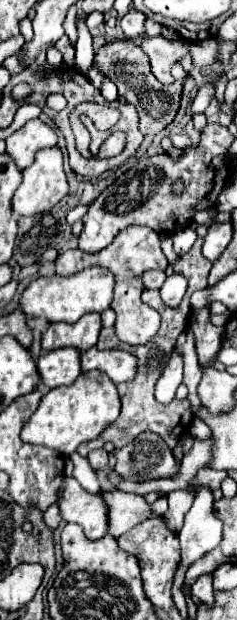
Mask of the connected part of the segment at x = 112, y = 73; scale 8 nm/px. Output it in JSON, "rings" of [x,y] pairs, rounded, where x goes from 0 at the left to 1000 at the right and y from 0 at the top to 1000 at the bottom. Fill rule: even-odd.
{"rings":[[[515,63],[430,73],[397,85],[397,108],[447,121],[473,134],[489,134],[506,156],[523,156],[549,169],[582,176],[582,205],[608,218],[667,218],[700,202],[726,198],[751,173],[759,173],[759,150],[768,131],[734,134],[726,140],[684,137],[633,115],[633,102],[616,85],[599,85],[591,69],[565,63]]]}

